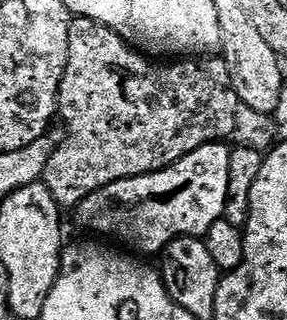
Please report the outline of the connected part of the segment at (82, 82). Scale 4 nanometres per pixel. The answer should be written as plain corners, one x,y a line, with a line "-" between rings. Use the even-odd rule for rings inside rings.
73,16
72,18
66,71
62,75
60,94
56,104
58,106
59,120
64,120
62,129
66,136
64,142
53,151
51,159
46,163
42,183
48,188
50,195
54,195
54,199
61,207
68,207
68,205
69,207
75,207
79,205
82,199
86,199
94,191
98,191
115,181
121,181
127,177
141,177
147,173
157,173
159,169
165,169
174,163
178,163
178,159
190,155
190,151
194,151
203,145
227,142
236,132
236,120
241,106
238,95
232,86
230,71
226,67
223,57
209,55
199,59
176,59
171,63
161,63
159,60
149,59
145,54
133,49
128,42
119,37
110,27
106,27
94,19
78,16

